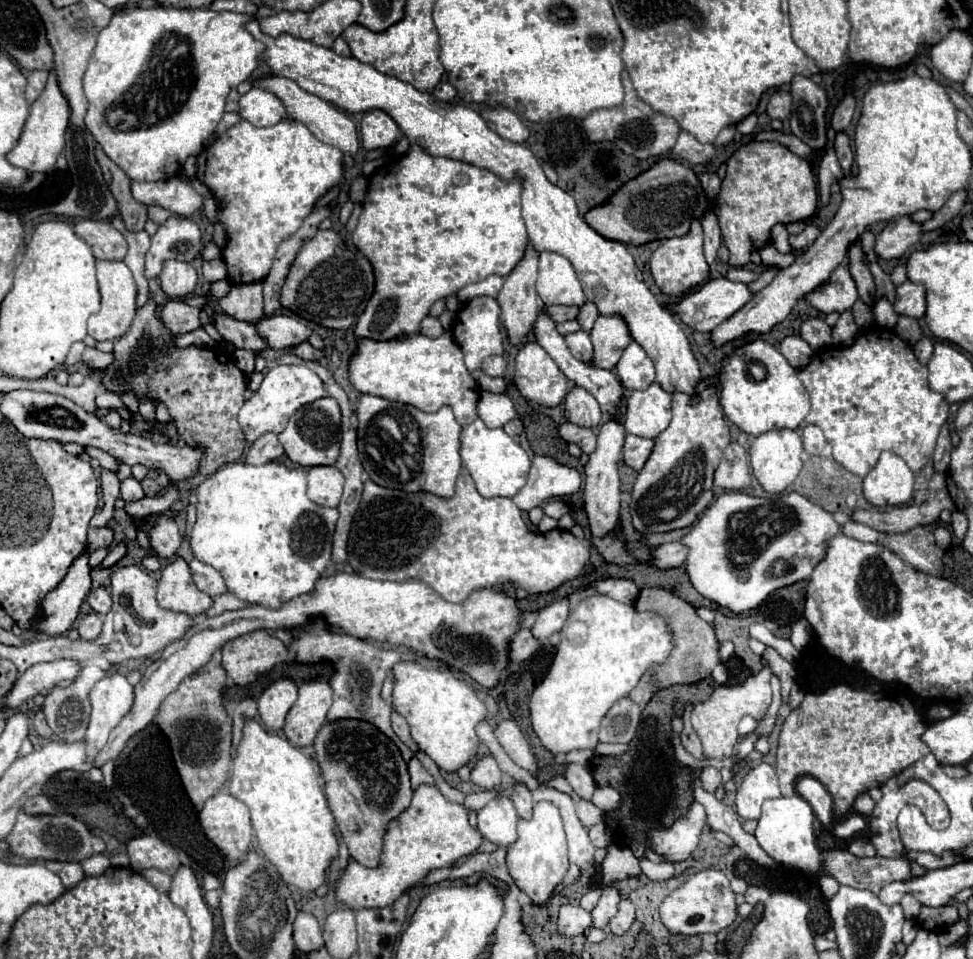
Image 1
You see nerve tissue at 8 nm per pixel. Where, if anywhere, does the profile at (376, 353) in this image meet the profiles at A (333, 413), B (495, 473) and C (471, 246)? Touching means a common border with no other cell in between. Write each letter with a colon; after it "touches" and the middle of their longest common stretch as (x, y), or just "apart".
A: apart
B: touches (470, 423)
C: touches (387, 339)

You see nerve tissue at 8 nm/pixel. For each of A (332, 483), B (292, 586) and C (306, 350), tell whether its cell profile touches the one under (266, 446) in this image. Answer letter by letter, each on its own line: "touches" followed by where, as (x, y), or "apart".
A: apart
B: touches (262, 463)
C: apart

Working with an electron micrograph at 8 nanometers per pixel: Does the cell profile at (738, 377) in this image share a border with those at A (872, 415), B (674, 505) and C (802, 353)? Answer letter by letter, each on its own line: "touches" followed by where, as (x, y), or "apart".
A: touches (807, 393)
B: touches (721, 406)
C: touches (787, 360)

